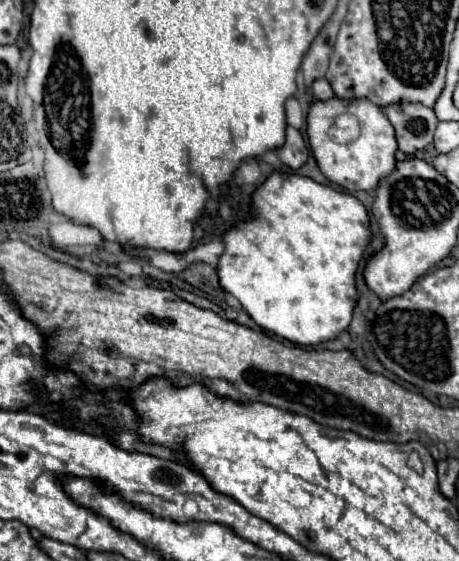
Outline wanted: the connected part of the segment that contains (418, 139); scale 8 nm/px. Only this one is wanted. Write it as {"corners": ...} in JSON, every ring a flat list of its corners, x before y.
{"corners":[[417,103,409,105,389,105,385,107,385,115,395,127,399,149,413,157,423,151,431,141,437,127,435,111]]}

